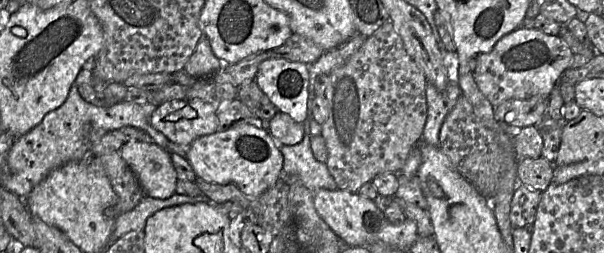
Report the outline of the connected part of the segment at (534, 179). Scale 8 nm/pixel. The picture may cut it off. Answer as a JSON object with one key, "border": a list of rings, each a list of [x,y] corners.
{"border":[[[543,157],[522,158],[517,164],[519,184],[543,192],[552,183],[554,164]]]}

